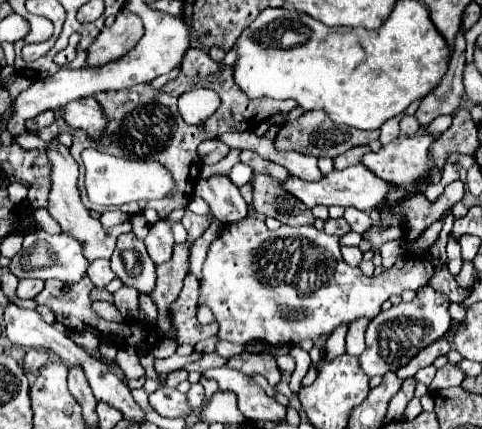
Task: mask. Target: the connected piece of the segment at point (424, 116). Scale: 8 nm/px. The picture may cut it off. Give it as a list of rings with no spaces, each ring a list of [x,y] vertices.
[[[459,28],[455,44],[453,44],[449,72],[445,74],[441,84],[421,100],[415,112],[415,118],[423,126],[433,122],[441,114],[453,114],[463,100],[463,68],[465,68],[465,36],[463,34],[465,30]]]

